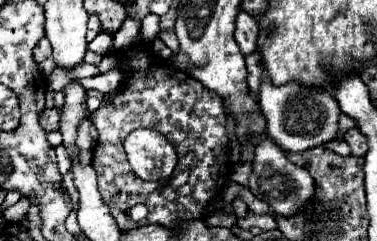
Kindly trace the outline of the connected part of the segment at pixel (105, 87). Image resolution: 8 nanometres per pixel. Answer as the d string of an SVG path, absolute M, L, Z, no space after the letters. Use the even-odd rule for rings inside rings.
M119 69L110 70L104 74L99 74L94 77L83 78L79 80L79 83L88 91L95 89L102 94L115 92L119 89L121 81L123 81L123 74L121 77L121 71Z

